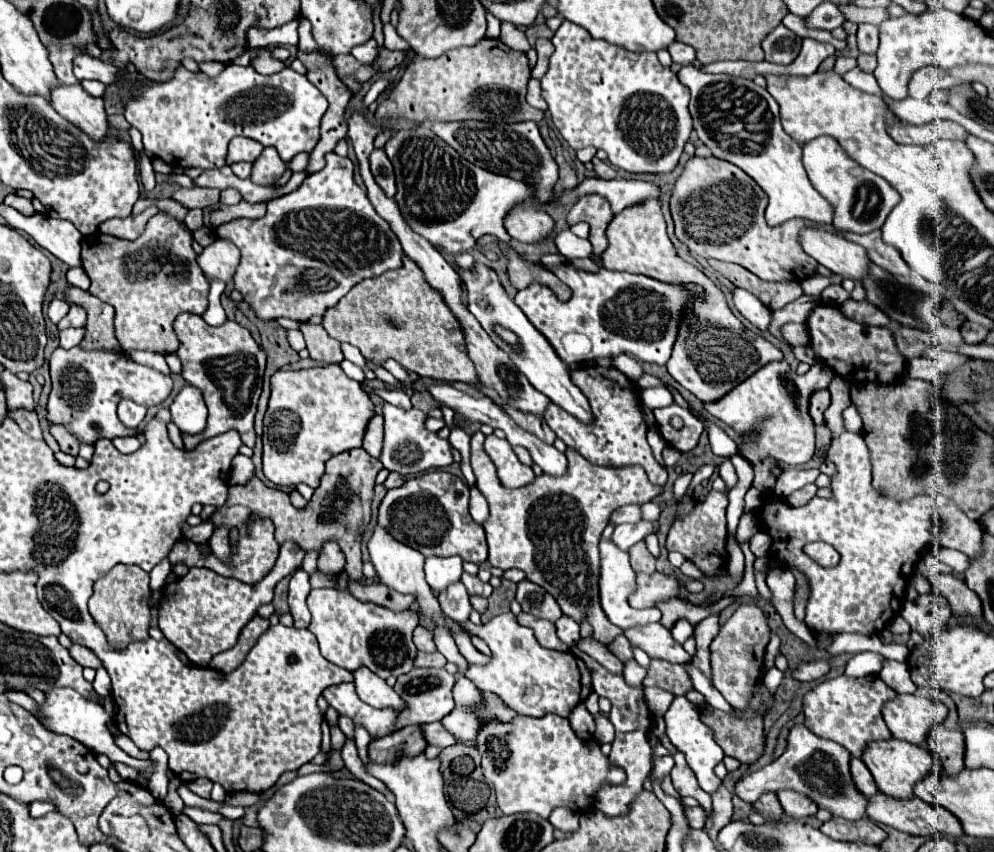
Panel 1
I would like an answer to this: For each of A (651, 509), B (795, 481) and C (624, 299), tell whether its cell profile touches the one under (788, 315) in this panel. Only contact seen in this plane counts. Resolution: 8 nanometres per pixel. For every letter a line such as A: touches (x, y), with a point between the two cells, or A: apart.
A: apart
B: apart
C: apart

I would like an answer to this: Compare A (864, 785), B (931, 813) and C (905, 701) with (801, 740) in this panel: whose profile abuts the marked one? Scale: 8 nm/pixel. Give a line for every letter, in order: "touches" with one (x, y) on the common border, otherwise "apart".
A: touches (854, 781)
B: touches (867, 806)
C: apart

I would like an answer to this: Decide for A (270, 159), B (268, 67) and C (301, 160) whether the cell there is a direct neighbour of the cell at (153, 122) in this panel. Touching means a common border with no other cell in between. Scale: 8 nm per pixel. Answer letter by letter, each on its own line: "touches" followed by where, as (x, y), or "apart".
A: touches (277, 151)
B: touches (265, 74)
C: touches (298, 153)

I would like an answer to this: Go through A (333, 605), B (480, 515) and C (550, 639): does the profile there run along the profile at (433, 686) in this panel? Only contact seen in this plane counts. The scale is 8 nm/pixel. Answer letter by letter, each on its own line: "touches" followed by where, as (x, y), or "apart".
A: touches (405, 672)
B: apart
C: apart

